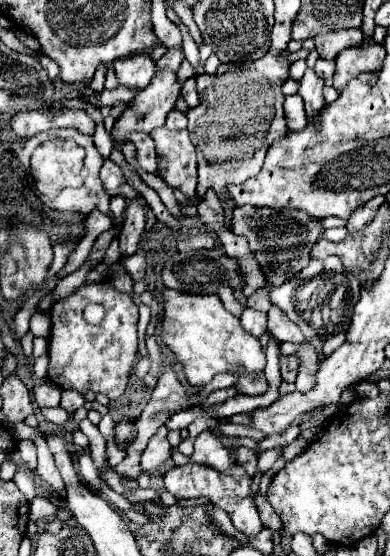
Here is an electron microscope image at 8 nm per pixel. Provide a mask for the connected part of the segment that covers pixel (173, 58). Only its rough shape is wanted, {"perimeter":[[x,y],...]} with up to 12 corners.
{"perimeter":[[169,48],[159,60],[157,70],[177,70],[183,62],[181,48]]}

